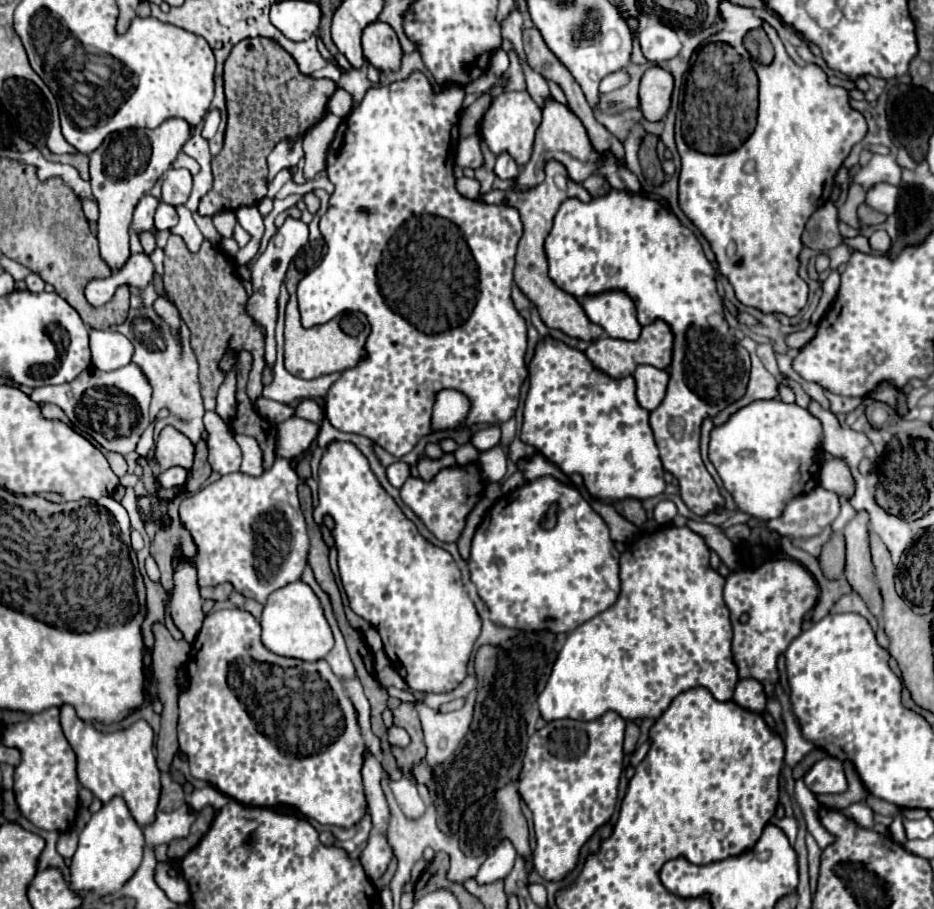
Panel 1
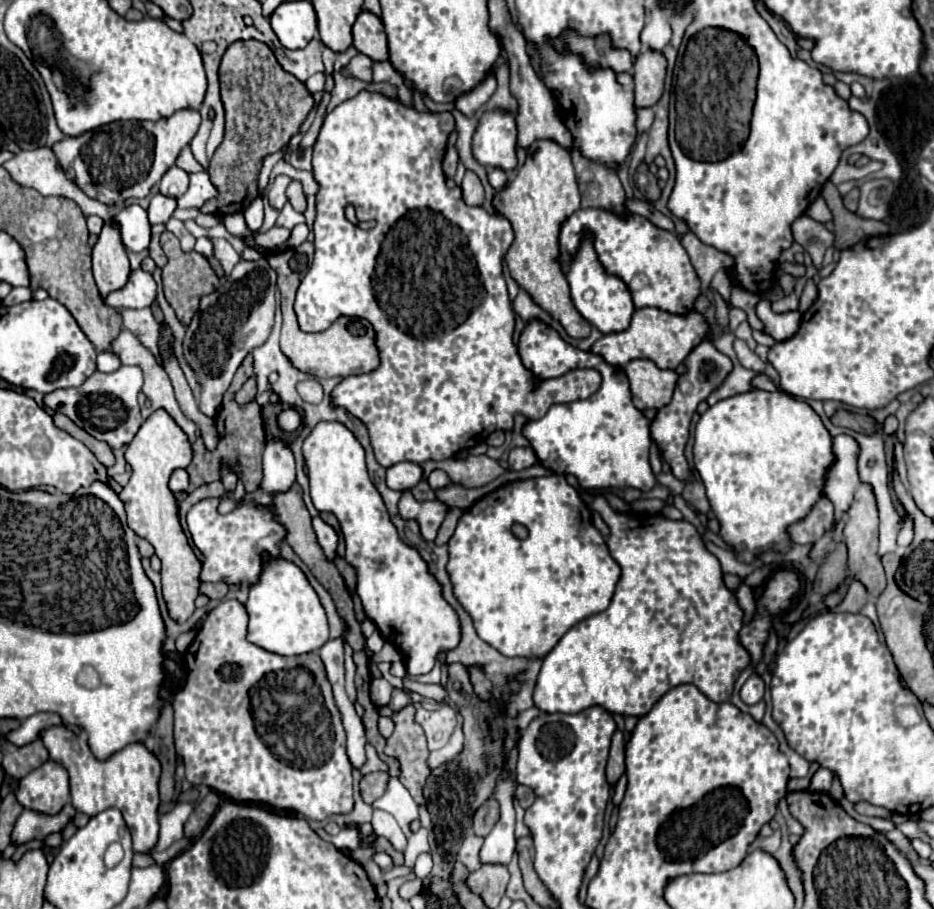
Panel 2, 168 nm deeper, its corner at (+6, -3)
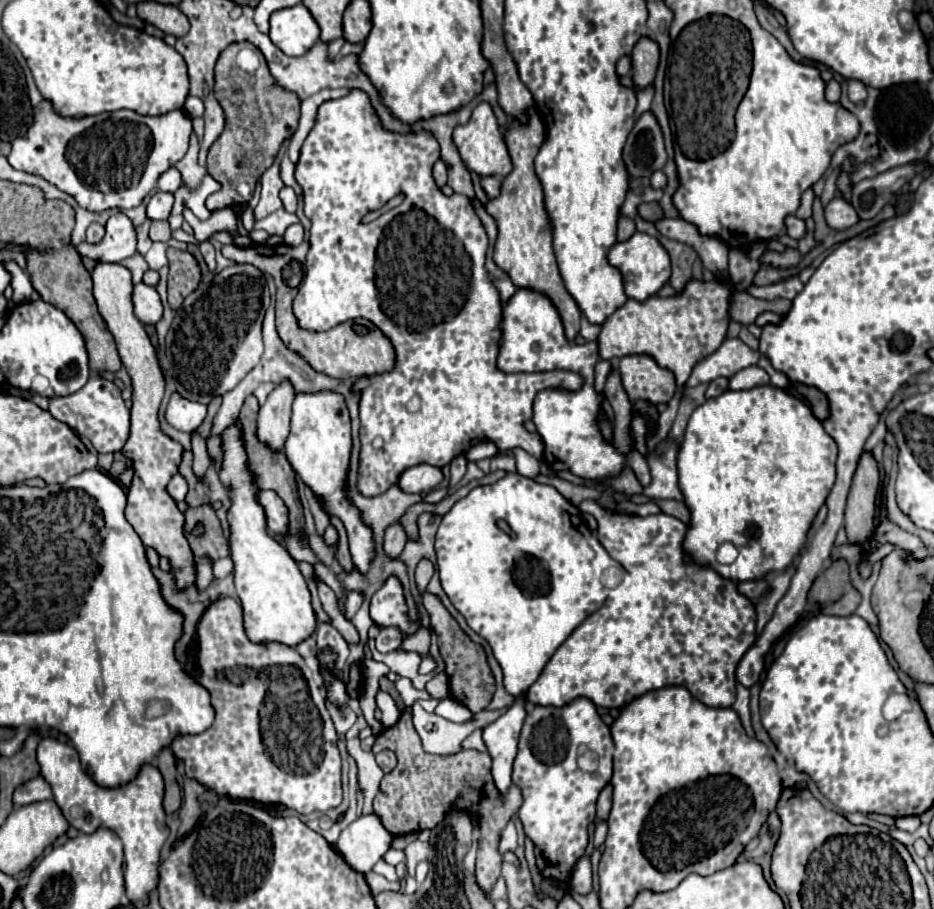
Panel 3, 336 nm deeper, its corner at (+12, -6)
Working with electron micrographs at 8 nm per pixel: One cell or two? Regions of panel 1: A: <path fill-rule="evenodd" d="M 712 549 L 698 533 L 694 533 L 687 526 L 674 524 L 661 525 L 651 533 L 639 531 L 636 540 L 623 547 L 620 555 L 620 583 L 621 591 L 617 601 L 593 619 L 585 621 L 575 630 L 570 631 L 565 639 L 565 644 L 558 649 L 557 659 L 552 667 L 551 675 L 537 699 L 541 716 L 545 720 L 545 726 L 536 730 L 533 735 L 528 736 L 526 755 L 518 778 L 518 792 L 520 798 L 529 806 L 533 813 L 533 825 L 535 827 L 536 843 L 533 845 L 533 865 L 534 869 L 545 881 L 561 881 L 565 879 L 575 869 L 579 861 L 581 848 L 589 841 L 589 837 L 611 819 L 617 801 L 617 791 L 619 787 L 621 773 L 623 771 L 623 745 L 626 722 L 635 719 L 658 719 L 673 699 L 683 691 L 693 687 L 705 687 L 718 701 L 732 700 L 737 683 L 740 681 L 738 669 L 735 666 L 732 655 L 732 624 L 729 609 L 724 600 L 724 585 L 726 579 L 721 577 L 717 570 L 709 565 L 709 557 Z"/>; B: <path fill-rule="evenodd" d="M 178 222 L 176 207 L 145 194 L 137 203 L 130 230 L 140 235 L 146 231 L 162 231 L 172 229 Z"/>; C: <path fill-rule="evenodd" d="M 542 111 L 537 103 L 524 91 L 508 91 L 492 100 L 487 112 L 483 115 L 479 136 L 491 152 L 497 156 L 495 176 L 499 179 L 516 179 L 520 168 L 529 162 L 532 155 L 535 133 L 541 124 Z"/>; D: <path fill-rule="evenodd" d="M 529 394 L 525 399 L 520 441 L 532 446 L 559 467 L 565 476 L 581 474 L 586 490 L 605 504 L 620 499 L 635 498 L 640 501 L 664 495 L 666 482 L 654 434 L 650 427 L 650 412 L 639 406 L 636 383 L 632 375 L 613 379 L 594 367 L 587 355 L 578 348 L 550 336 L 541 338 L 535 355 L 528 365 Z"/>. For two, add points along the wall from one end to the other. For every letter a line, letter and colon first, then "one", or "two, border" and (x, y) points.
A: two, border (626, 721), (614, 710), (606, 710), (591, 720), (565, 717), (547, 722)
B: two, border (159, 200), (153, 215), (153, 228), (155, 230)
C: two, border (497, 156), (501, 152), (506, 152), (519, 168)
D: one

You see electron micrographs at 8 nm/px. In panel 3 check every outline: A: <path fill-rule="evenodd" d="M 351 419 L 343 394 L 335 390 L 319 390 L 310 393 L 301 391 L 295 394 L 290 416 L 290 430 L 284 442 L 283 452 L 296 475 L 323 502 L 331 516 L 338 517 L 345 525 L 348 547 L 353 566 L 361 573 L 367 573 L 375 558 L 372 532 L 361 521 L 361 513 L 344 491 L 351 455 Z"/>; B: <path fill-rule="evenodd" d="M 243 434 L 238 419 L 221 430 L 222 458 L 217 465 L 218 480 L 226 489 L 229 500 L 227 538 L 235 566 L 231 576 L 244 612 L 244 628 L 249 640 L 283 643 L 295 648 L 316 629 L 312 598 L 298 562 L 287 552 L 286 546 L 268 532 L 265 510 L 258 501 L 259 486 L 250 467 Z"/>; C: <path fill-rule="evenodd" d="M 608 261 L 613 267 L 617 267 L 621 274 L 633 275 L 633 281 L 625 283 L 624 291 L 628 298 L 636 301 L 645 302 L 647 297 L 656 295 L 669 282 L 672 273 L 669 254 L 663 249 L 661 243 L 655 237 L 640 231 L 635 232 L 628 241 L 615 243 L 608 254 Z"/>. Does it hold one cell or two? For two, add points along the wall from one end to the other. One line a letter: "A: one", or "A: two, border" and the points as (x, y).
A: one
B: one
C: one

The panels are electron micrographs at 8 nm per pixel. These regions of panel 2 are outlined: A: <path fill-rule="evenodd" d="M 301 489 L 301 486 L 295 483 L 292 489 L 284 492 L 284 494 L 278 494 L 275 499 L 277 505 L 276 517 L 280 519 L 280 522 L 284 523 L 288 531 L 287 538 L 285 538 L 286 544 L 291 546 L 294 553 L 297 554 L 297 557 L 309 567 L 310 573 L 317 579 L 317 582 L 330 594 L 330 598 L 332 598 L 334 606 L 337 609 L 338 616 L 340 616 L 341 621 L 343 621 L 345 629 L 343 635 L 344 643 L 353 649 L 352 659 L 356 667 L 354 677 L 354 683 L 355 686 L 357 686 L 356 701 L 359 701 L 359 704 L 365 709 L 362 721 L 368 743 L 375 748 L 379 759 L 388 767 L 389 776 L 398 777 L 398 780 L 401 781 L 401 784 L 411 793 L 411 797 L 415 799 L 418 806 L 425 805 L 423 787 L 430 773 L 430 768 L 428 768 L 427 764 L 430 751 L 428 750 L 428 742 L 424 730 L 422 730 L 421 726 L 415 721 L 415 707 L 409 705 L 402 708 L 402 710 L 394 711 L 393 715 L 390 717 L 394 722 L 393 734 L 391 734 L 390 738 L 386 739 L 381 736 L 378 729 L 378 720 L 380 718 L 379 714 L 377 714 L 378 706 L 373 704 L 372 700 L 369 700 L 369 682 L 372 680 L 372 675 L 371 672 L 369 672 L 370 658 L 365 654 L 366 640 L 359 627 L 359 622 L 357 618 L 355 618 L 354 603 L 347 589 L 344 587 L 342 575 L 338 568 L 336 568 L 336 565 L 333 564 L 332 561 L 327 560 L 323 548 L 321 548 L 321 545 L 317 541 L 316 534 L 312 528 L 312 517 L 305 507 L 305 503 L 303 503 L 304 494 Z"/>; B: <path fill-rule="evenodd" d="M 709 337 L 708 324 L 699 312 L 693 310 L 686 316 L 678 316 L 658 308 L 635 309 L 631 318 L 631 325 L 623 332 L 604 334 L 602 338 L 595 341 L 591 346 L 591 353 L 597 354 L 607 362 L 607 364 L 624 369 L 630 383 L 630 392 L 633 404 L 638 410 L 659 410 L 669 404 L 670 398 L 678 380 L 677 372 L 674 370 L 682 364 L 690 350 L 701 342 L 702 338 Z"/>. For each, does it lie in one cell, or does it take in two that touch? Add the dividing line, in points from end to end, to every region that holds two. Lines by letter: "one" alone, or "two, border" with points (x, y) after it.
A: two, border (386, 739), (383, 751), (398, 762), (398, 776)
B: two, border (623, 368), (633, 359), (645, 358), (650, 359), (661, 368), (673, 370)

